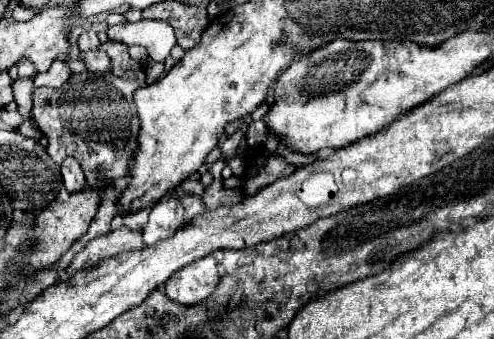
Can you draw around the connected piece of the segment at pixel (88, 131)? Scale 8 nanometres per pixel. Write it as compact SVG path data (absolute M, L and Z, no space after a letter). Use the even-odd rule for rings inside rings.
M118 43L118 47L124 47L124 53L120 51L118 57L110 53L112 65L110 73L90 73L84 63L78 57L66 59L72 75L70 79L58 87L42 87L34 91L34 107L32 107L32 119L38 125L38 129L48 137L48 155L54 163L62 163L66 157L74 157L86 175L86 181L90 185L96 185L100 171L104 171L108 183L120 177L126 177L128 163L138 147L138 115L134 105L134 91L144 85L146 75L138 65L132 65L132 59L126 53L126 45ZM132 139L132 151L122 151L126 143Z

